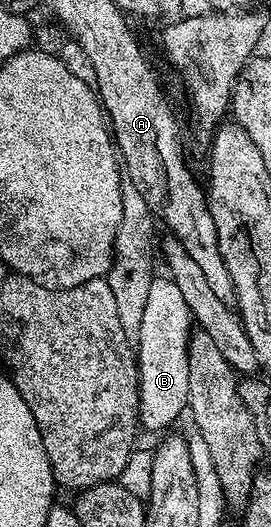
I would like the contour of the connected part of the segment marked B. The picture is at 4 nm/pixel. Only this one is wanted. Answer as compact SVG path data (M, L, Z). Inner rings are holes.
M156 276L149 284L149 296L141 319L137 343L139 363L139 425L145 431L161 430L187 410L189 396L189 360L187 344L193 333L189 305L167 276Z

